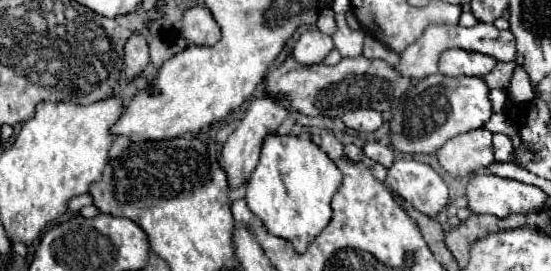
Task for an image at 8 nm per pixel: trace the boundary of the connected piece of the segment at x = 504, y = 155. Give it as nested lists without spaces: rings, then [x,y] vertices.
[[[493,134],[493,148],[495,148],[495,160],[497,162],[511,162],[513,160],[513,144],[505,134]]]

